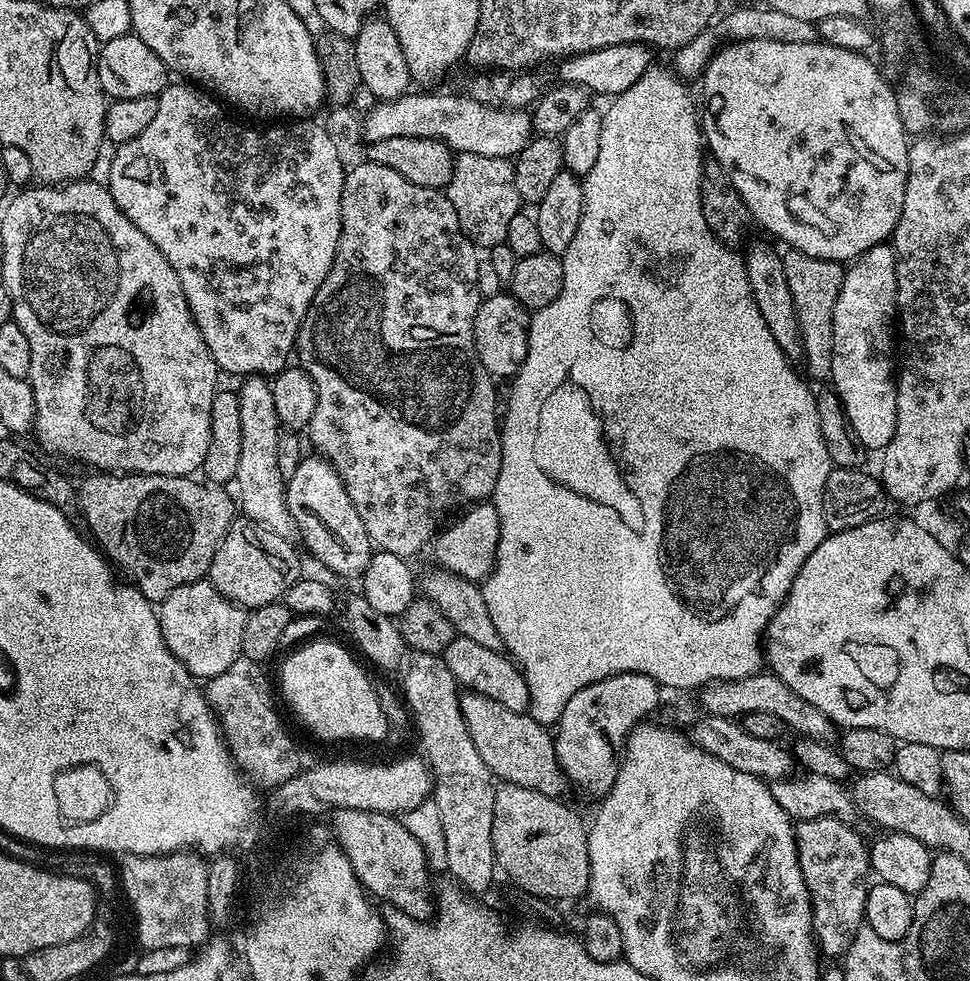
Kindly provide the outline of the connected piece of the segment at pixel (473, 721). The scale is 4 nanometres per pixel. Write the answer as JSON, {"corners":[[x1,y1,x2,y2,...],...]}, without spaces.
{"corners":[[465,691,460,698,462,718,466,718,466,730,474,738,482,762,491,770,497,781,526,786,547,796,563,797,566,789,564,771,556,761,556,742,553,733,540,724,528,712,506,710,494,698,486,698,481,692]]}

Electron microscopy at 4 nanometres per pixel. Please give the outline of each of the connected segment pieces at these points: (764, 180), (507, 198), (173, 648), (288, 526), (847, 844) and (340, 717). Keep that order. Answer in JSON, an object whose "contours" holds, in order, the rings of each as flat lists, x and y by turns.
{"contours":[[[737,40,723,45,712,56,702,77,704,83,704,108,702,104,702,136,706,141,711,159,720,163,730,178,734,190,748,208,749,217,757,220,769,237,777,236,789,249,805,252,814,258,851,262,874,246,891,241,892,231,902,218,902,201,906,199,906,178,908,177,909,133,902,126,898,114,896,88,884,81,884,76,863,56,863,51,842,49,839,43,820,44,810,42,774,42,773,40]],[[461,152,454,159,454,170,446,185,448,201,458,214,462,230,472,239,472,243,484,250,504,243,506,229,514,214,522,210,518,186,514,182,515,163,506,158,486,158,486,154]],[[207,579,170,590,168,597,159,601,158,615,162,638,170,654,174,654,197,681,207,682,237,667,236,659,239,661,242,656,242,630,246,630,248,612,227,600]],[[259,374,243,377,241,384,244,385,238,388,238,410,242,413,242,454,238,457,234,481,234,487,240,491,239,511,247,519,266,526,266,530,274,530,274,534,295,541,300,531,288,509,285,477,278,470,278,438,282,425,274,410,272,385]],[[836,816,810,818,795,825,798,862,812,899,812,935,816,937,819,955,824,958,843,957,865,923,864,907,869,885,864,884,864,879,870,876,870,852,866,840,864,844,852,826,849,821]],[[316,640,290,653,280,668,280,688,301,722,328,740,383,741,389,735,385,705,371,678,342,645,332,640]]]}

